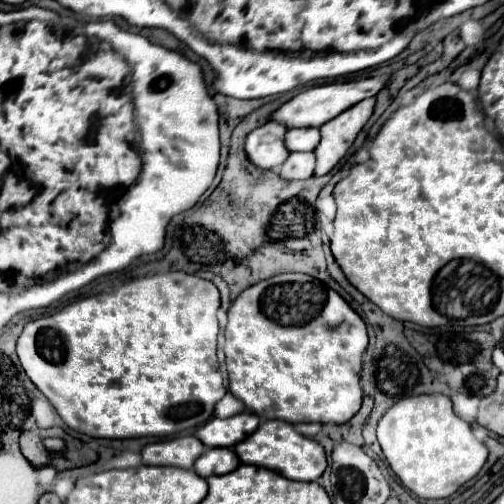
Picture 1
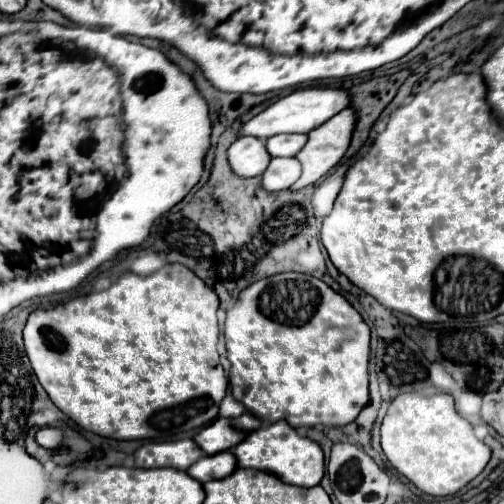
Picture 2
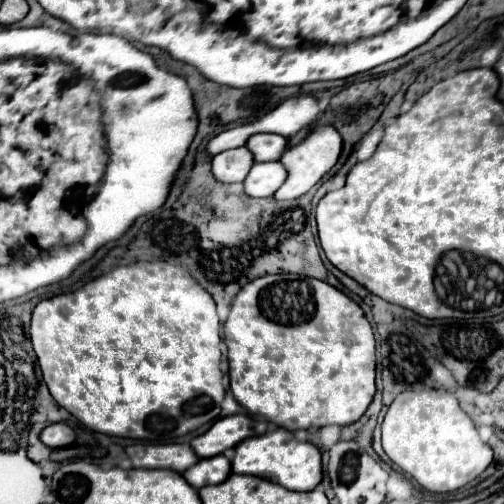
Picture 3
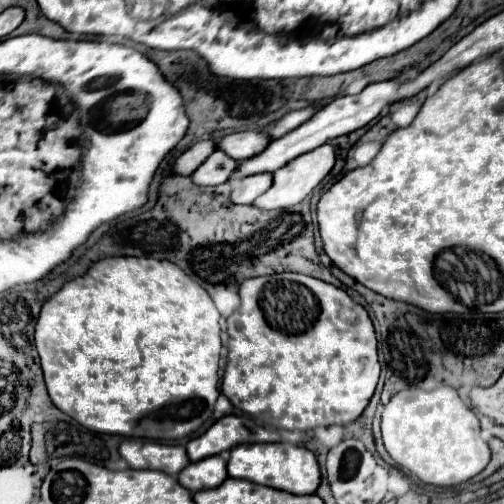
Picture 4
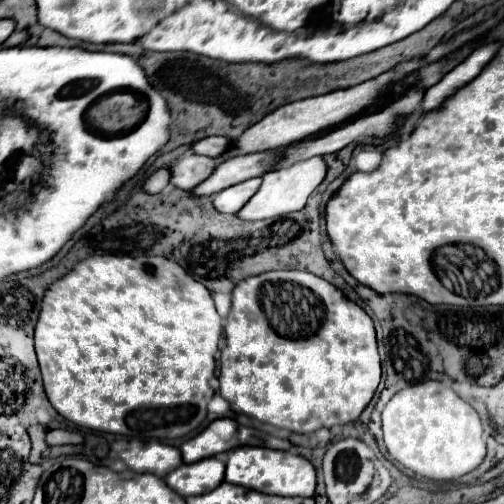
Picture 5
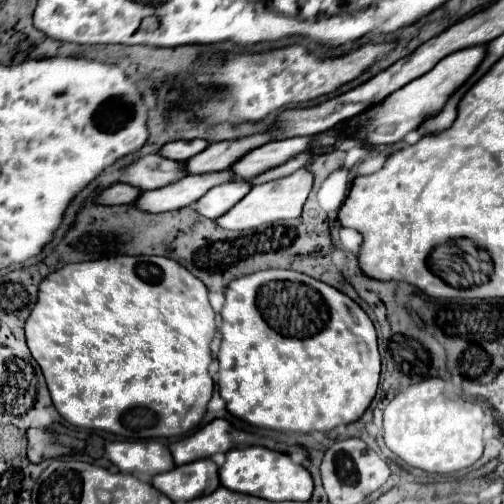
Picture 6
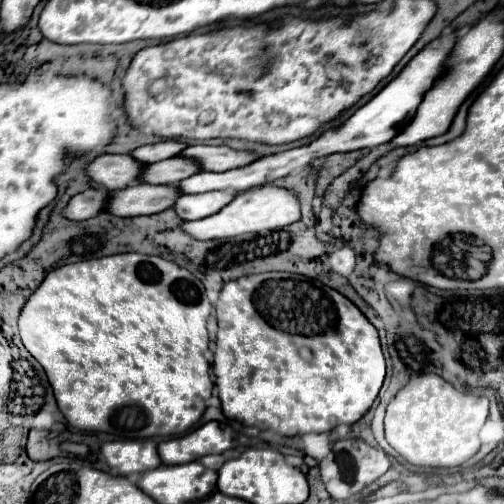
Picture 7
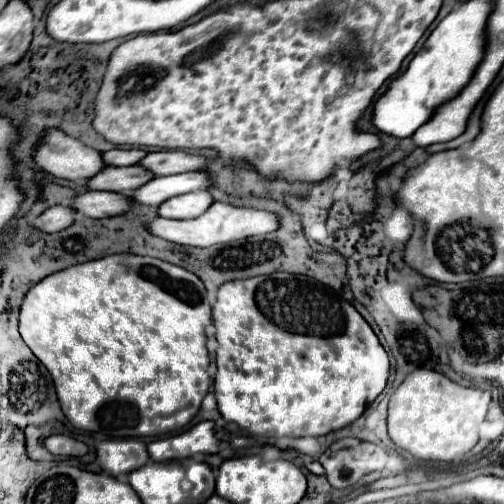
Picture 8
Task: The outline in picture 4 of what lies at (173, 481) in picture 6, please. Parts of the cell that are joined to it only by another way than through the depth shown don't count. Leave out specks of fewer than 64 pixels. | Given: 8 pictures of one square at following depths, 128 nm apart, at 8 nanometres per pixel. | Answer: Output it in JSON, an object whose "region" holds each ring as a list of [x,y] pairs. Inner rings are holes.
{"region":[[[210,456],[208,460],[188,464],[180,474],[178,482],[188,488],[190,492],[208,490],[220,486],[228,478],[226,460],[222,456]]]}

